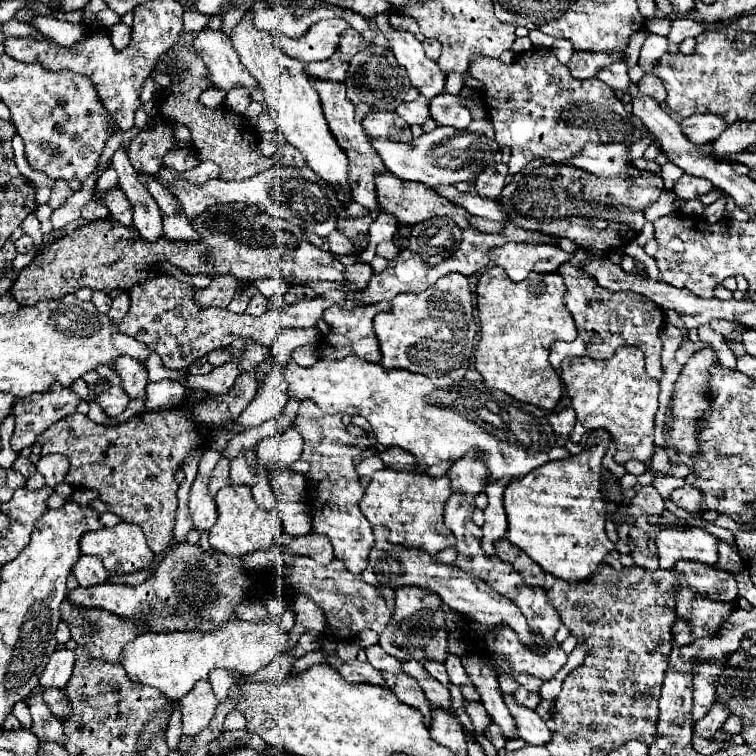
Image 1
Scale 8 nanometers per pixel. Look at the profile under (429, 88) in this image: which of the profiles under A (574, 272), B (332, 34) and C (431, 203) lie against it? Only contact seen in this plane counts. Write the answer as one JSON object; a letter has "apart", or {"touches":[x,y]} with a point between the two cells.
{"A":"apart","B":"apart","C":"apart"}

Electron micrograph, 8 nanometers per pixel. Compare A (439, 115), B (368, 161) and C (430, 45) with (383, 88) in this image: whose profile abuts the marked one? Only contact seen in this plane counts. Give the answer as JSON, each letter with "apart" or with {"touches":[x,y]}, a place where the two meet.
{"A":"apart","B":{"touches":[352,104]},"C":"apart"}

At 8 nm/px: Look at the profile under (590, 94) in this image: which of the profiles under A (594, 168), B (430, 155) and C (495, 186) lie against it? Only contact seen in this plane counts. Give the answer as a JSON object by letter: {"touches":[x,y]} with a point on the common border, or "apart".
{"A":{"touches":[596,143]},"B":{"touches":[494,132]},"C":{"touches":[508,170]}}

